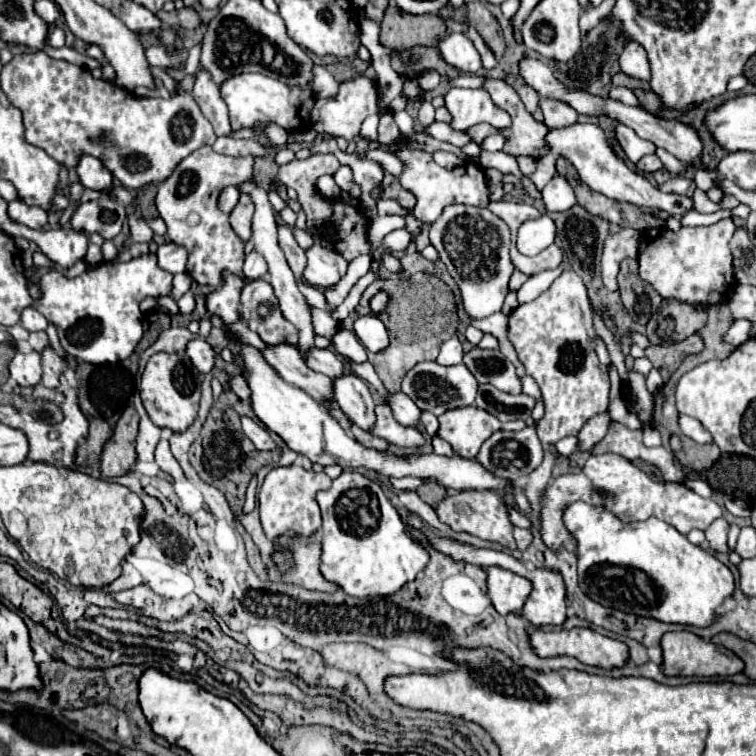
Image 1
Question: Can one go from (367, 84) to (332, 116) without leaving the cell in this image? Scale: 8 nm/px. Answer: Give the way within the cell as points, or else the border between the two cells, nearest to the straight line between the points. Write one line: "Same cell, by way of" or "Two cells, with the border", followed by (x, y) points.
Same cell, by way of (352, 101)

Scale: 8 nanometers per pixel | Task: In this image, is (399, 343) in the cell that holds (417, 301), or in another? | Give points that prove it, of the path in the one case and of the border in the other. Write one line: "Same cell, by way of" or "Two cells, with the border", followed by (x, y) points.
Same cell, by way of (404, 322)

